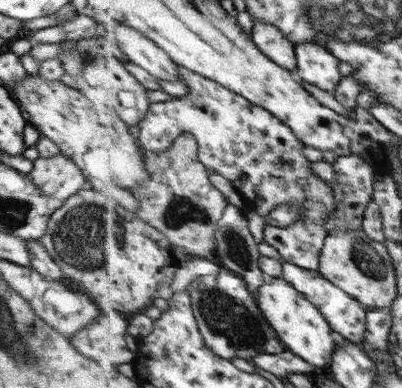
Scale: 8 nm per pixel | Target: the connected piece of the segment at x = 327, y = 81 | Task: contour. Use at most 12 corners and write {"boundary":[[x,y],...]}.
{"boundary":[[318,41],[296,43],[299,78],[334,93],[342,59]]}

